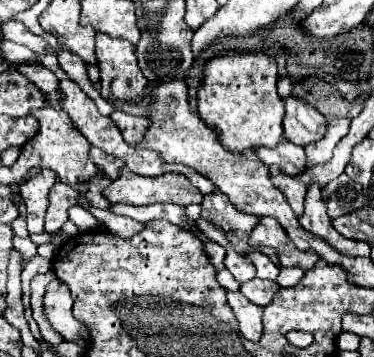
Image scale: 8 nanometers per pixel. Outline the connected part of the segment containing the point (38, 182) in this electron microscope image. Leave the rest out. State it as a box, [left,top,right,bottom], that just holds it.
[20,169,56,233]

